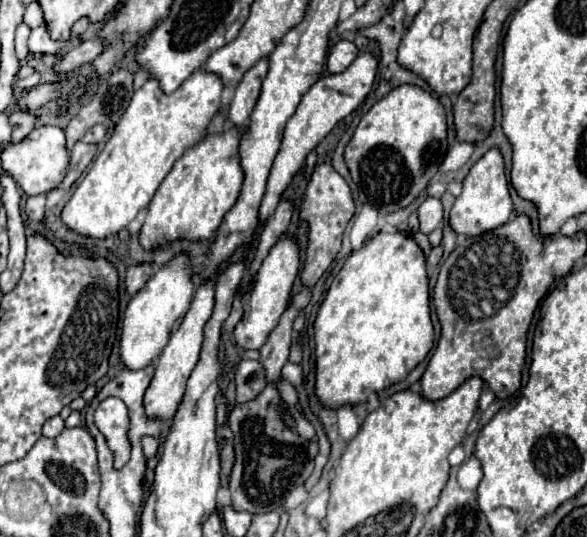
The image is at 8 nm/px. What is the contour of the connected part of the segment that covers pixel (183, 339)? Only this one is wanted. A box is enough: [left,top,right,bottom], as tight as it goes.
[145,280,215,420]

